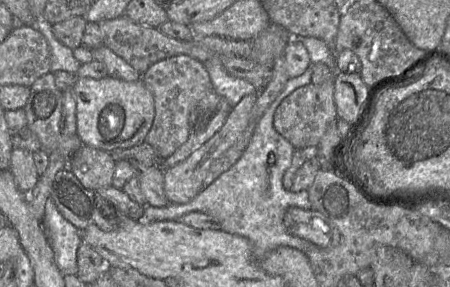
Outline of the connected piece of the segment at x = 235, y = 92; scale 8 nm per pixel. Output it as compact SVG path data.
M212 58L203 65L209 74L213 90L224 97L231 108L235 107L244 96L259 94L250 82L229 75L219 59Z

